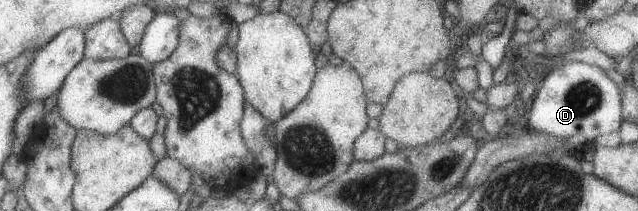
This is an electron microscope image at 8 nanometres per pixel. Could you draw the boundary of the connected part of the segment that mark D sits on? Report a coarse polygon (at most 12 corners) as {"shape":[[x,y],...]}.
{"shape":[[561,62],[539,82],[527,128],[573,145],[618,131],[620,85]]}

